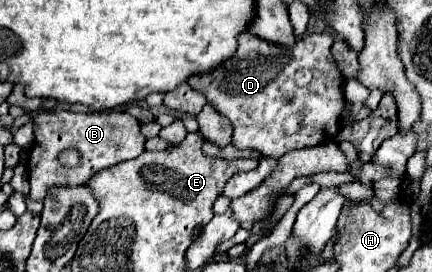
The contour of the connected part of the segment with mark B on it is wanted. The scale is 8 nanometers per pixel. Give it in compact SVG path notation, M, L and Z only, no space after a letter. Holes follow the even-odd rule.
M40 112L34 118L34 144L28 154L30 174L30 200L40 202L54 186L80 186L86 184L96 172L112 168L124 160L132 160L144 152L146 138L140 134L140 124L128 112ZM66 148L76 148L84 162L78 168L58 166L58 154Z

